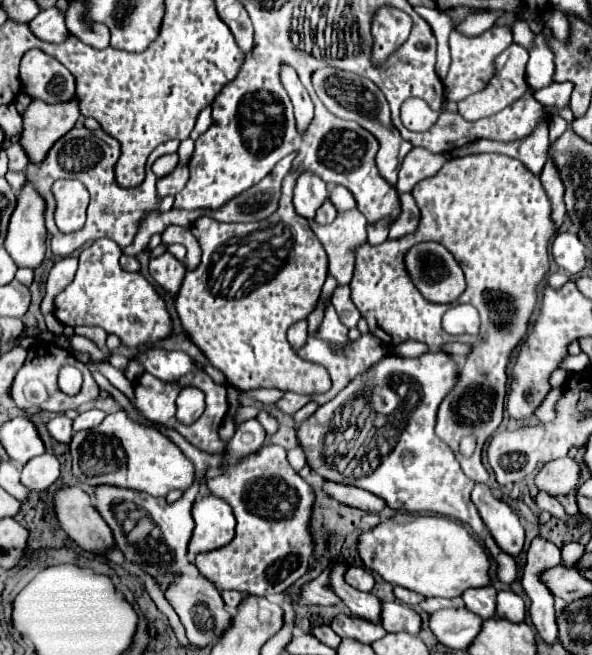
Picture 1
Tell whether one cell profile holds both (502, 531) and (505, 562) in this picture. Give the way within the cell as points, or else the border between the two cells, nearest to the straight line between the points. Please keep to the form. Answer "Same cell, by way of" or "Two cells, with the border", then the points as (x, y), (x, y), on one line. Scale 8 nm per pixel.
Two cells, with the border (487, 533), (493, 536), (497, 545), (505, 553), (515, 558)

